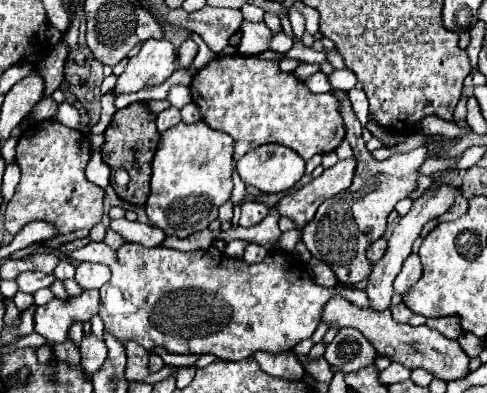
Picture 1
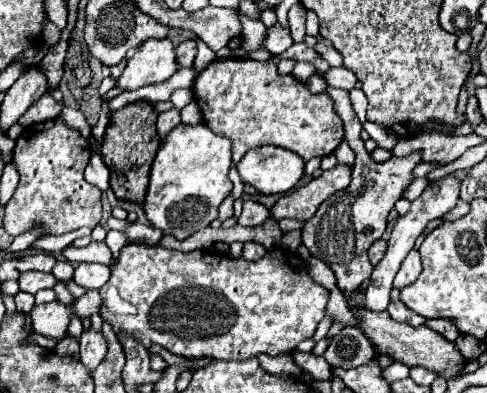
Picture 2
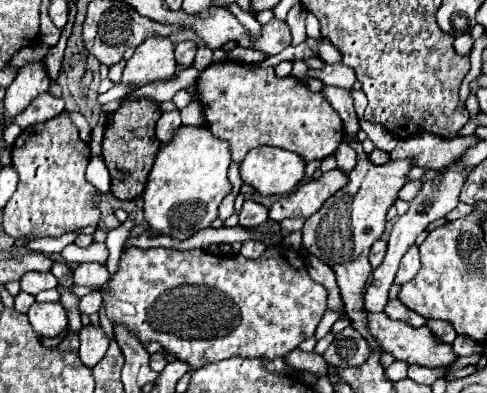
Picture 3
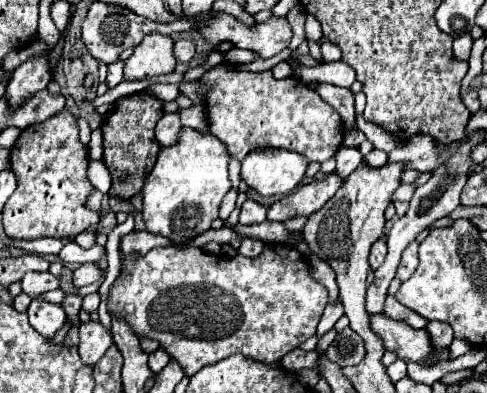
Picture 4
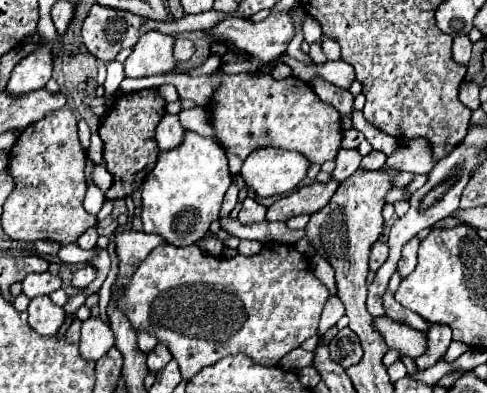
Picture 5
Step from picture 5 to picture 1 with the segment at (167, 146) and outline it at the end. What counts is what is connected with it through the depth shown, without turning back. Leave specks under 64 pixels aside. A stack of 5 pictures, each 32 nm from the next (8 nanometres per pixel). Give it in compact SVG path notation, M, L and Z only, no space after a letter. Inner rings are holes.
M170 106L170 108L164 110L164 112L160 112L158 118L156 118L156 126L158 126L158 132L160 132L160 134L166 132L168 128L176 126L178 122L180 122L180 110L174 108L174 106Z

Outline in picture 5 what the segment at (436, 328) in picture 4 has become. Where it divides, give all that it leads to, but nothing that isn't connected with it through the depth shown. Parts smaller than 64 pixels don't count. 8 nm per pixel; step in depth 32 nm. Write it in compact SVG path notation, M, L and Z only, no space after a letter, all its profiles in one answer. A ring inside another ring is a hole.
M442 324L430 326L430 332L428 332L428 352L424 352L424 356L420 356L420 360L414 360L416 368L418 370L426 370L426 368L434 366L442 358L442 354L446 352L450 342L452 342L452 330L450 328L446 328Z

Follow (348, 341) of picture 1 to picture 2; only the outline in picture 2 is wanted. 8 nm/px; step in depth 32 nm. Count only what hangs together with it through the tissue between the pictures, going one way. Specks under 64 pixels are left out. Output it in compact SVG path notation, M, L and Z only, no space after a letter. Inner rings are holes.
M346 326L342 328L342 332L338 336L332 338L328 350L324 352L324 358L330 366L336 368L358 368L366 362L370 362L370 358L374 356L374 346L370 344L370 340L354 326Z

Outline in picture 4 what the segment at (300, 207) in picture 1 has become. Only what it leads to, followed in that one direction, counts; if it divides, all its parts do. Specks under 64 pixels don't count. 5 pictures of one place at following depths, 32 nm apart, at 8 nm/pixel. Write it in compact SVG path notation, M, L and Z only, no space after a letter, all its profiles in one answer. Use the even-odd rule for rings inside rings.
M328 174L324 180L312 180L310 184L304 184L292 194L274 202L268 208L268 220L284 222L294 216L310 216L320 210L340 186L342 178L338 178L336 174Z

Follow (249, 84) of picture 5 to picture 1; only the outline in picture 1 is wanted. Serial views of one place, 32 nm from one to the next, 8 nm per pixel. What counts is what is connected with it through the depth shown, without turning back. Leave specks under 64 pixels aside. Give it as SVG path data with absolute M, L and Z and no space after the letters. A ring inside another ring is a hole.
M218 56L204 70L196 72L192 80L192 100L198 104L202 120L212 128L232 136L234 160L240 160L248 150L262 144L282 144L296 150L304 160L314 154L326 154L336 150L344 140L344 122L340 116L340 102L332 94L312 94L292 72L280 72L278 62L260 60L256 56Z

